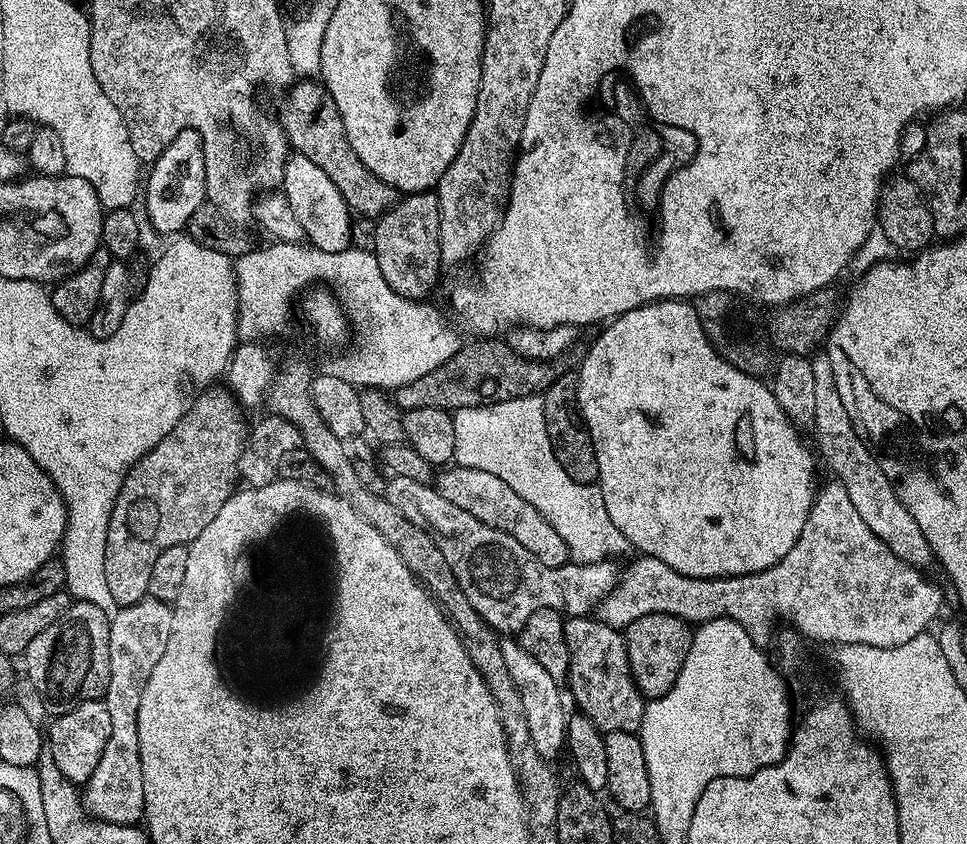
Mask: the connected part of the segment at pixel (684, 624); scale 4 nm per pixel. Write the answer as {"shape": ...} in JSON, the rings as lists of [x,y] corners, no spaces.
{"shape":[[[646,614],[646,618],[638,618],[623,629],[622,635],[632,677],[642,695],[655,698],[666,694],[670,686],[674,686],[686,662],[686,654],[690,654],[692,634],[693,629],[688,621],[670,614]]]}

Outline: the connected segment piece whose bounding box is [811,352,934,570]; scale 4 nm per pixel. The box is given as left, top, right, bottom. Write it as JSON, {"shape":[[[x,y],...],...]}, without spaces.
{"shape":[[[817,353],[811,359],[812,372],[815,383],[815,415],[812,434],[816,436],[816,445],[821,461],[830,468],[833,476],[846,487],[846,494],[854,505],[854,510],[861,515],[862,522],[874,532],[875,536],[898,558],[902,558],[910,566],[921,570],[933,567],[934,557],[932,547],[926,541],[918,522],[910,517],[910,512],[902,506],[893,484],[882,468],[877,455],[871,450],[864,438],[857,434],[852,419],[842,403],[838,392],[837,382],[834,379],[833,366],[830,364],[827,353]]]}

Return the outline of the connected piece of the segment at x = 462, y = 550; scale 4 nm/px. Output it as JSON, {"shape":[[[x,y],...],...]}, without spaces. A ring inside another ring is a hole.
{"shape":[[[392,476],[387,481],[386,495],[394,510],[431,532],[462,594],[470,598],[470,606],[474,606],[477,614],[497,633],[519,633],[526,626],[526,618],[539,608],[552,608],[568,616],[591,613],[616,585],[618,568],[612,565],[615,563],[611,559],[593,564],[569,562],[562,566],[542,566],[518,538],[486,526],[486,522],[474,518],[474,514],[466,514],[466,510],[454,506],[454,502],[446,502],[432,484]]]}

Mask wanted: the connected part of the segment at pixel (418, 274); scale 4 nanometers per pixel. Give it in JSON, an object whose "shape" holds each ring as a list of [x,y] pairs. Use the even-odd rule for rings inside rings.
{"shape":[[[435,191],[414,192],[397,199],[396,206],[384,213],[375,221],[376,244],[374,251],[378,258],[378,266],[382,269],[382,278],[399,296],[405,296],[407,300],[423,301],[424,296],[431,290],[436,279],[440,276],[442,265],[440,262],[440,211],[438,210],[438,198]]]}

